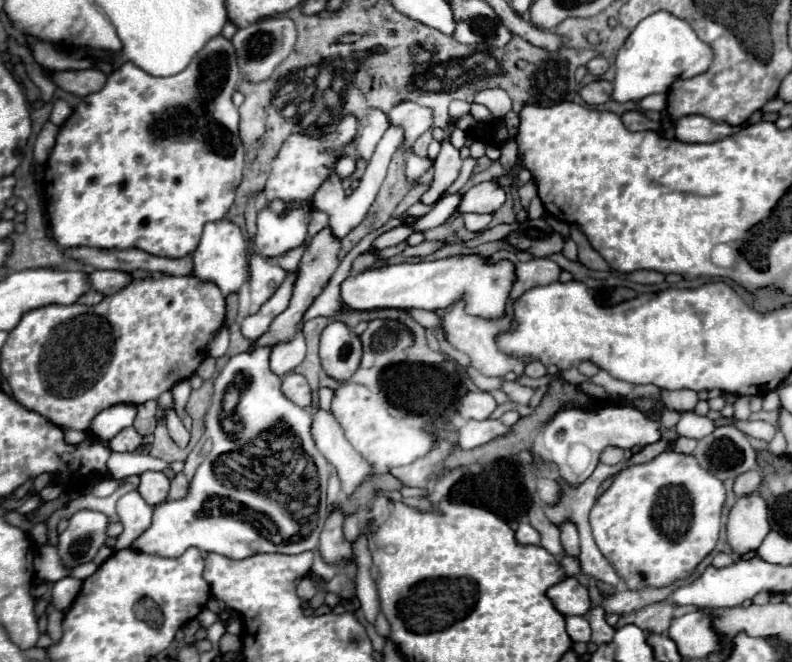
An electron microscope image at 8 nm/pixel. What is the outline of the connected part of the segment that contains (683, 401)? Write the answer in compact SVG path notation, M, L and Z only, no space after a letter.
M676 390L676 392L662 392L664 404L670 410L676 412L686 412L686 410L694 410L694 406L698 404L698 394L694 390Z

